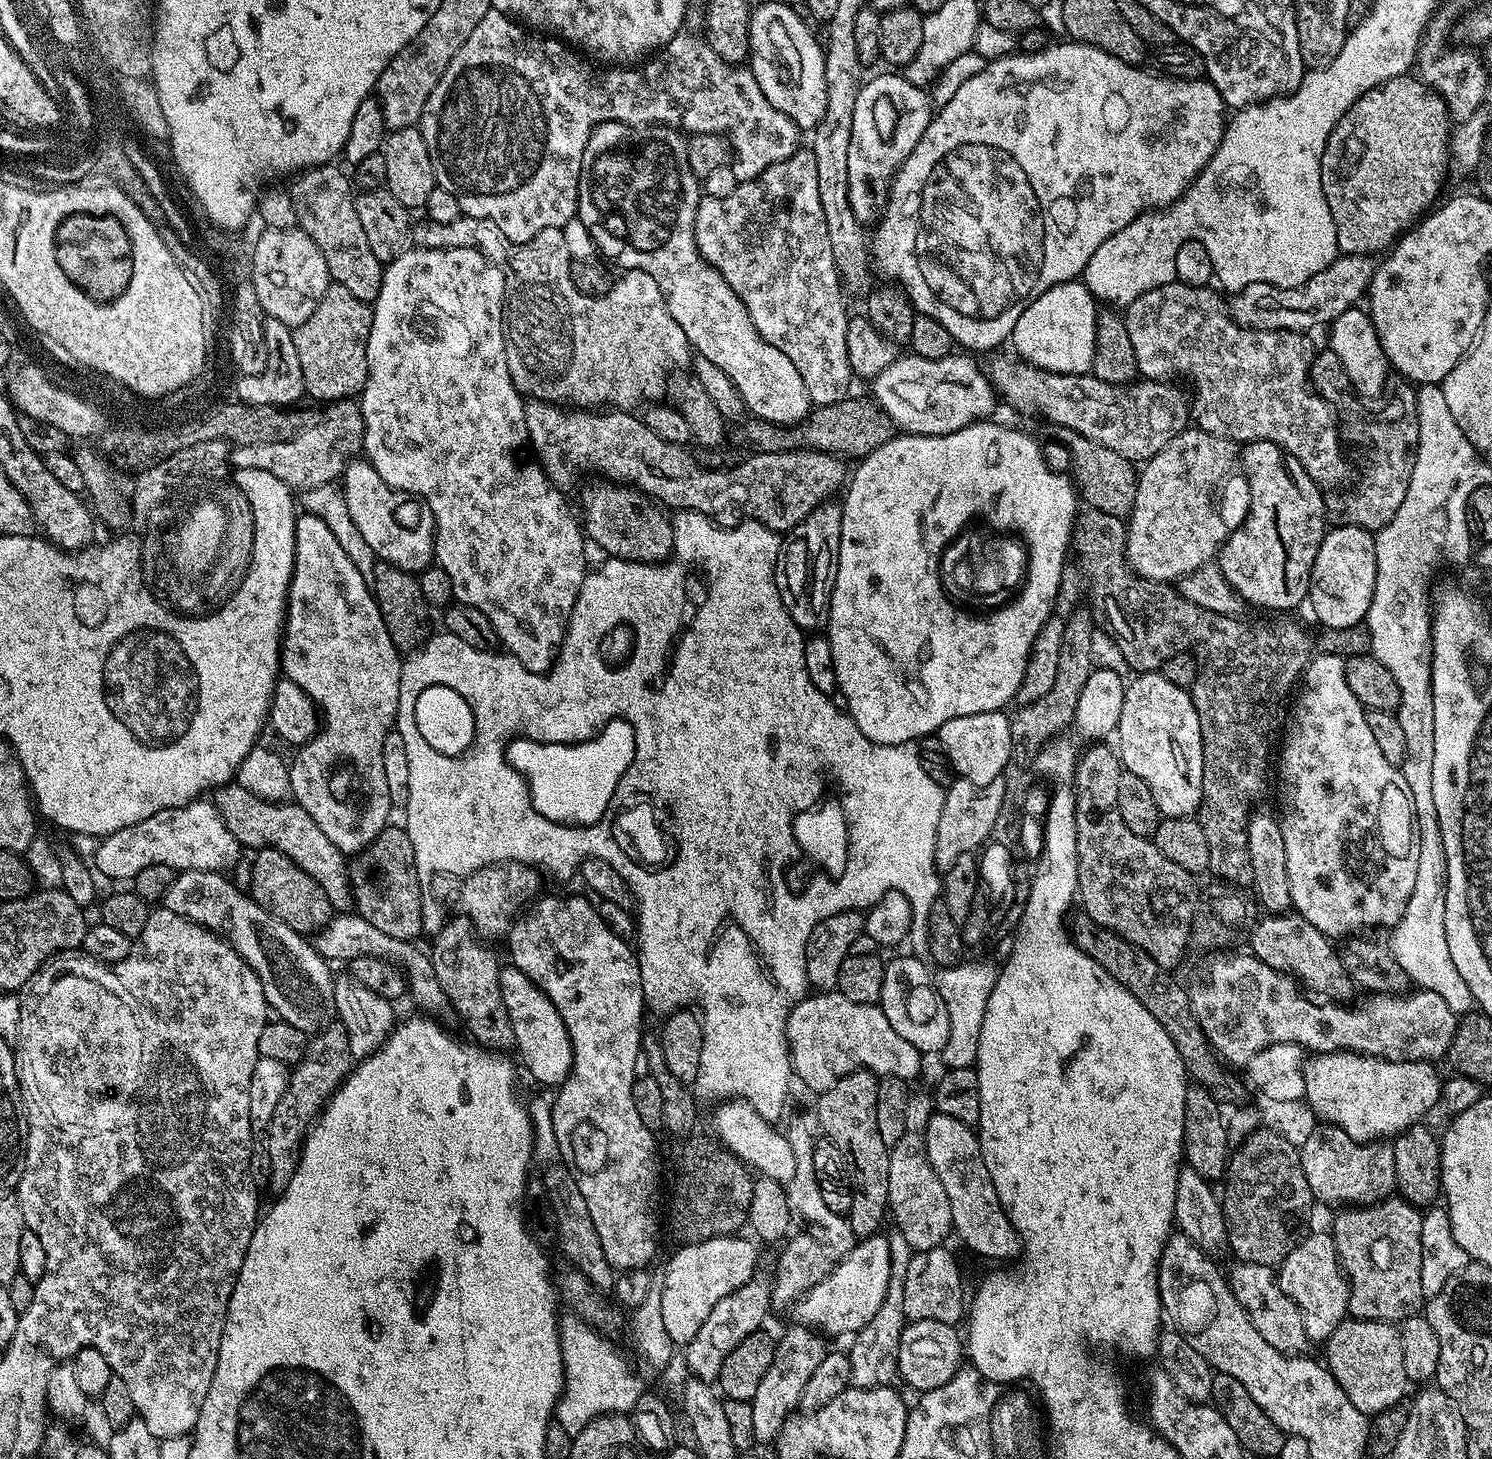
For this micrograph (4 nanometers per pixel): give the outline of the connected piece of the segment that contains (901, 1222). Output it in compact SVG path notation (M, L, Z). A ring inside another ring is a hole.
M923 1151L912 1152L905 1160L893 1159L888 1187L888 1207L891 1219L896 1219L898 1234L906 1238L909 1249L916 1254L937 1251L949 1235L953 1235L950 1198L946 1198L934 1166Z

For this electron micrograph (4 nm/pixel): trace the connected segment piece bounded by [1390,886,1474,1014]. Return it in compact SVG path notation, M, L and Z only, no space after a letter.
M1425 886L1415 894L1413 894L1408 903L1408 912L1399 924L1395 925L1394 931L1391 933L1390 947L1392 953L1398 958L1398 962L1402 962L1402 970L1405 977L1409 981L1416 983L1417 989L1425 992L1433 992L1442 998L1446 998L1446 1002L1450 1002L1450 1006L1457 1014L1467 1014L1473 1011L1474 1001L1470 990L1466 986L1466 982L1462 978L1462 974L1458 972L1458 966L1454 966L1454 958L1450 954L1450 946L1448 945L1448 935L1446 934L1446 918L1444 917L1444 888L1431 888Z

